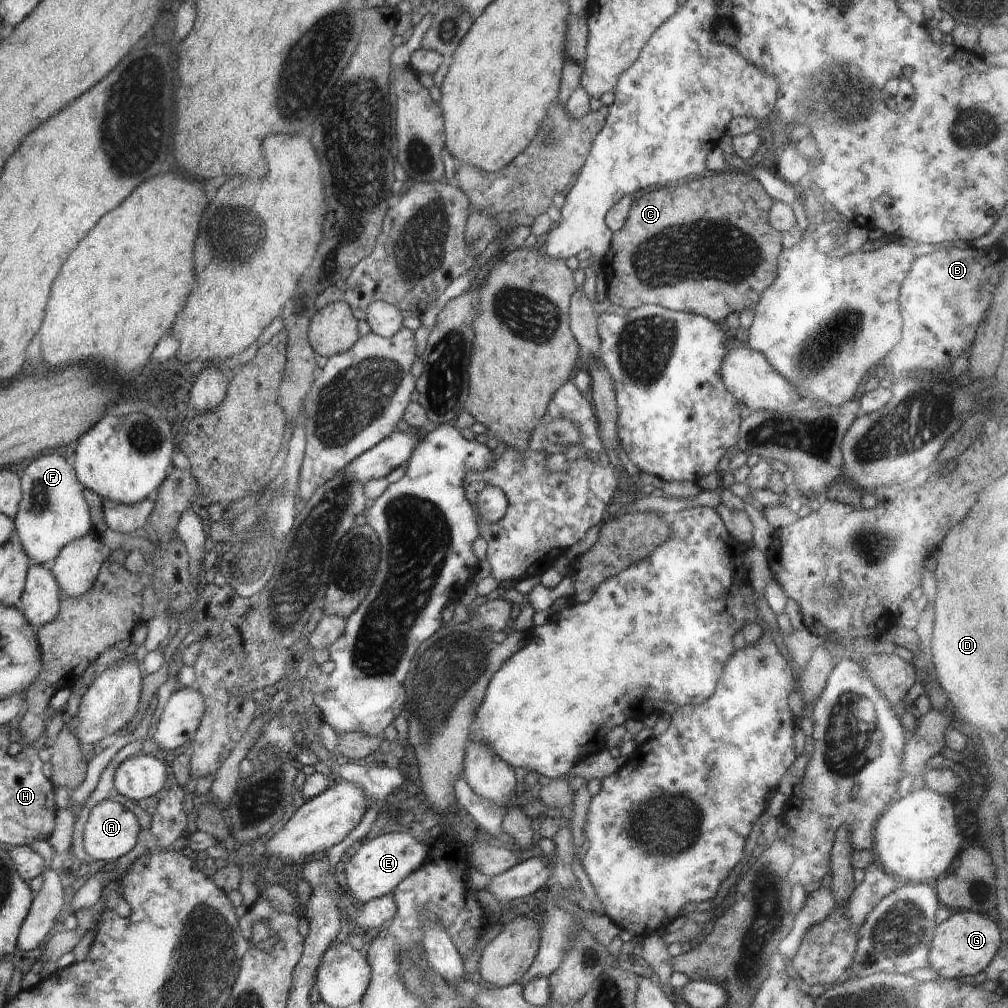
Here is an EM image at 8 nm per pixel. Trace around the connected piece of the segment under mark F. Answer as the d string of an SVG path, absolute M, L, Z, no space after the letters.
M54 452L34 460L22 474L22 488L26 488L26 492L22 492L22 503L18 508L17 516L14 516L18 532L16 539L32 564L51 565L65 549L66 544L94 532L94 504L86 500L86 486L82 486L74 470L74 464L70 464L70 460L62 456L62 452Z

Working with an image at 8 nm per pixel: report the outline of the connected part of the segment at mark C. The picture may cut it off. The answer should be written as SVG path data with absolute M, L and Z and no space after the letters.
M740 172L700 176L700 180L636 192L632 195L626 223L612 232L610 248L600 261L607 283L606 298L621 308L636 308L650 302L672 310L694 312L720 322L720 326L731 313L742 313L746 308L754 310L760 294L778 276L782 238L766 220L770 206L772 199L766 196L762 184L751 174Z

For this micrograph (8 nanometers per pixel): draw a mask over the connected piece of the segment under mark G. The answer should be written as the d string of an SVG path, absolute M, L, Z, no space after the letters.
M956 912L952 918L946 919L946 922L938 924L934 931L930 943L928 964L932 970L936 970L941 979L972 979L975 974L982 972L990 964L990 961L996 956L1000 945L1000 929L996 926L996 912L993 914L982 914L979 912Z

